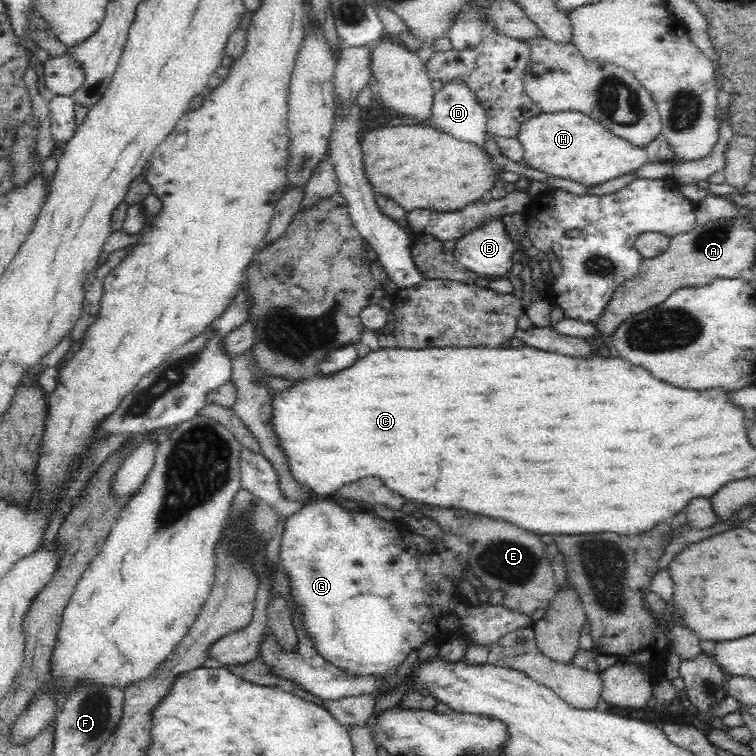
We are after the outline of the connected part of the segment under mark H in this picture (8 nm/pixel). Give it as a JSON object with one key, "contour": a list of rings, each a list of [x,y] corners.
{"contour":[[[580,112],[542,113],[517,129],[516,137],[523,148],[524,162],[530,168],[548,173],[551,177],[579,182],[587,188],[634,172],[649,161],[644,149],[616,136]]]}

